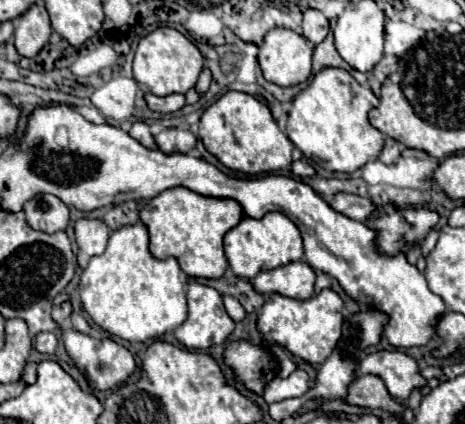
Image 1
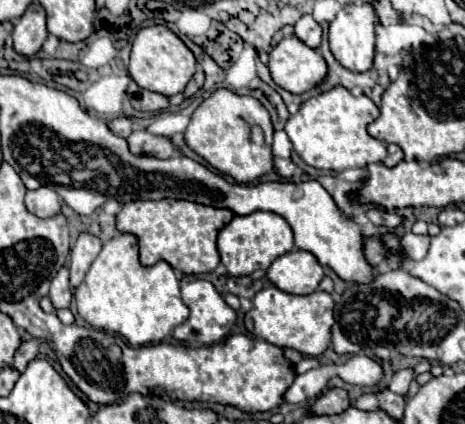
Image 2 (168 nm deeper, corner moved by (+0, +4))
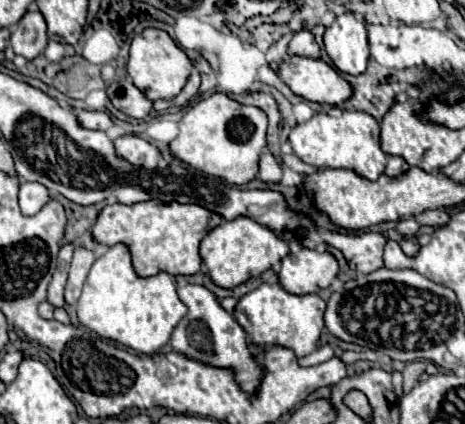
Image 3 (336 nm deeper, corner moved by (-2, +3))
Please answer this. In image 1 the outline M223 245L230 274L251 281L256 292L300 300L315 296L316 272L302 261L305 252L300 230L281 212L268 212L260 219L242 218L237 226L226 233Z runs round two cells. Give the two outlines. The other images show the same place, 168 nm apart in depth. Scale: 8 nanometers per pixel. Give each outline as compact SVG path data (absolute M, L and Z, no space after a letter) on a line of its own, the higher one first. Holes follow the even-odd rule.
M268 212L260 219L242 218L237 226L226 233L223 245L230 274L249 281L262 271L274 270L290 262L302 261L305 257L300 230L290 218L281 212Z
M298 261L262 271L251 279L251 283L256 292L265 296L280 294L287 298L306 300L315 296L315 280L315 270L308 263Z

